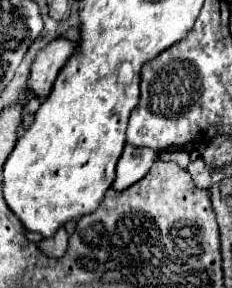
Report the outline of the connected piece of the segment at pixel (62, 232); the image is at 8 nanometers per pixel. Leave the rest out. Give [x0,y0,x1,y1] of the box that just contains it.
[38,227,68,257]

